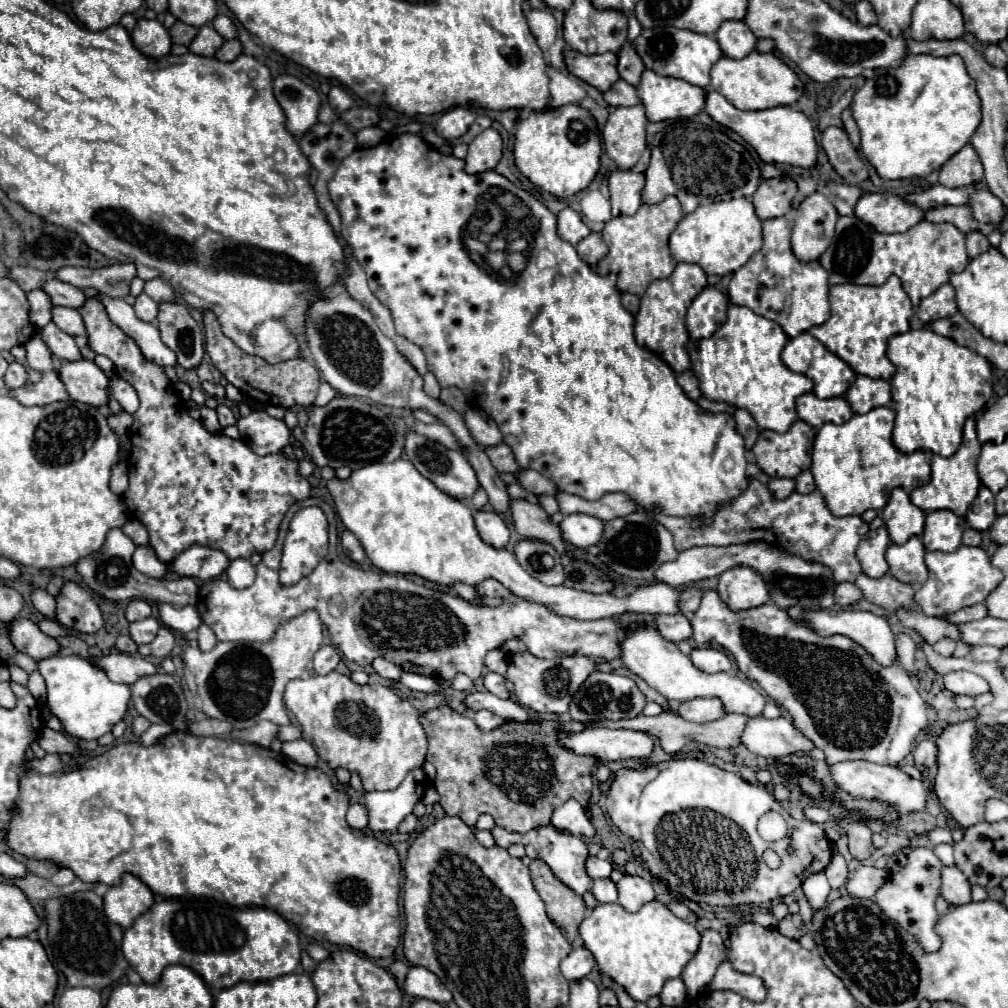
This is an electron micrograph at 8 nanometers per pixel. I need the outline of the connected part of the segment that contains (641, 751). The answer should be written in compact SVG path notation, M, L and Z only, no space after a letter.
M603 726L585 728L583 732L559 730L559 744L579 756L595 756L603 764L627 758L649 758L653 750L653 740L647 732L611 730Z

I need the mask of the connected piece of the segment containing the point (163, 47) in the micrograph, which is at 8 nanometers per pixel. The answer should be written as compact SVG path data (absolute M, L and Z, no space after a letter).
M141 18L135 26L135 30L131 32L131 38L133 38L135 48L139 48L139 52L143 52L145 56L151 56L155 60L159 60L171 52L171 36L169 36L167 28L157 20Z

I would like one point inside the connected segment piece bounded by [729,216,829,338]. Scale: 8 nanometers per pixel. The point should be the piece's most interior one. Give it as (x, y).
(774, 284)

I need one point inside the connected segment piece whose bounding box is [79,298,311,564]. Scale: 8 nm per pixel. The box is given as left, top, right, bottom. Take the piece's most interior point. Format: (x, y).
(187, 486)

